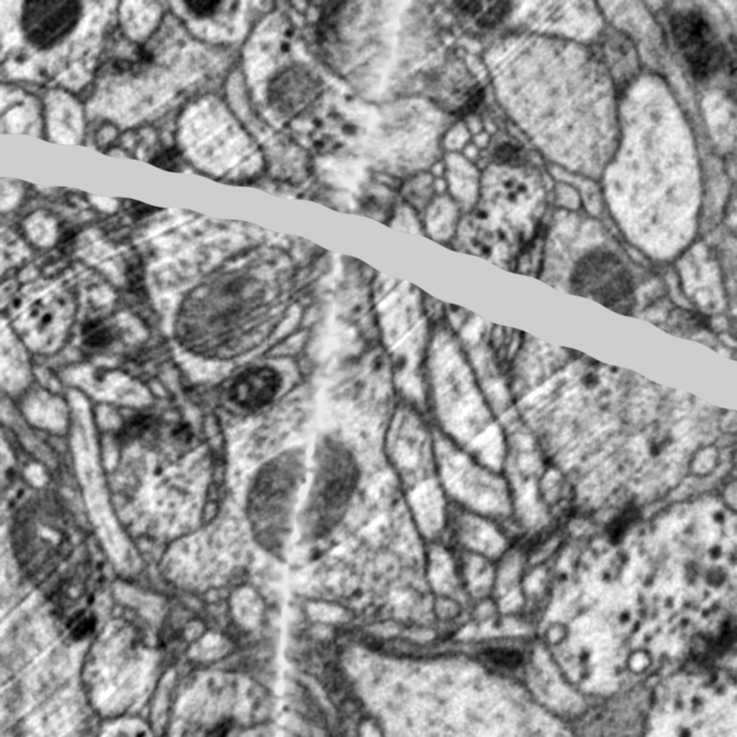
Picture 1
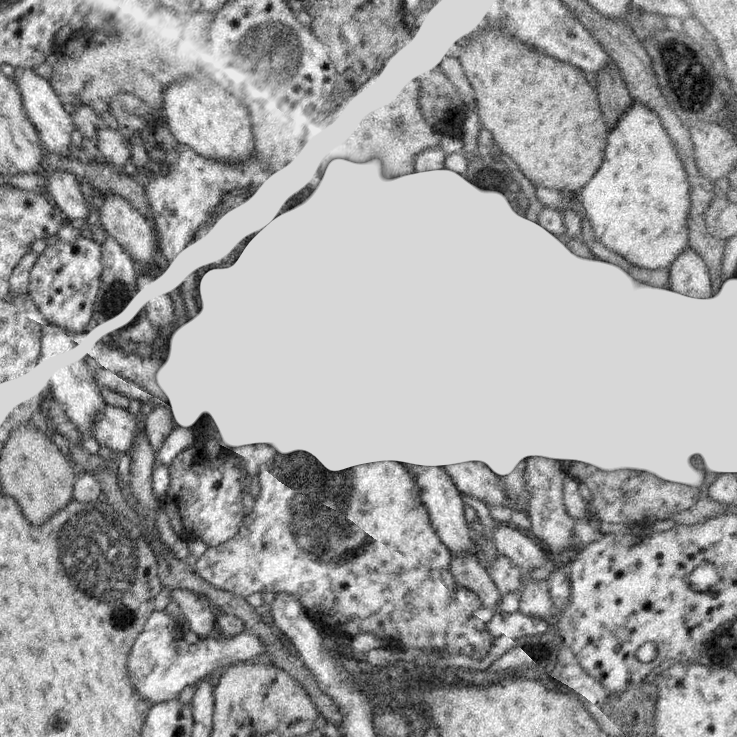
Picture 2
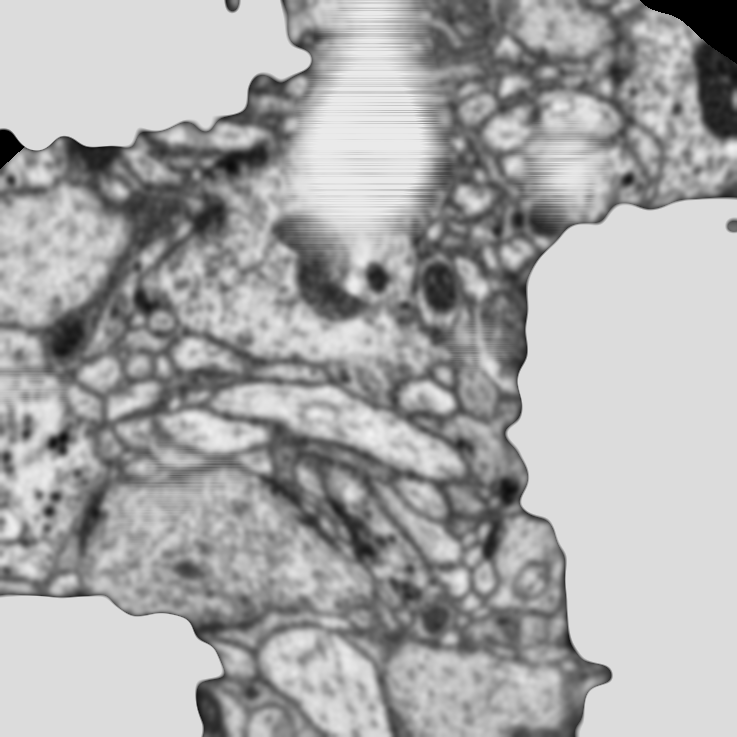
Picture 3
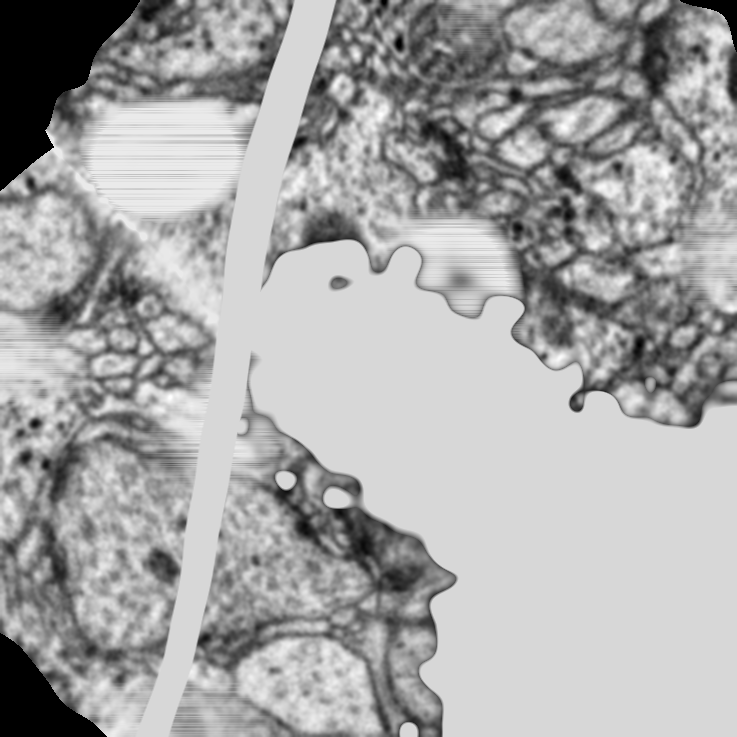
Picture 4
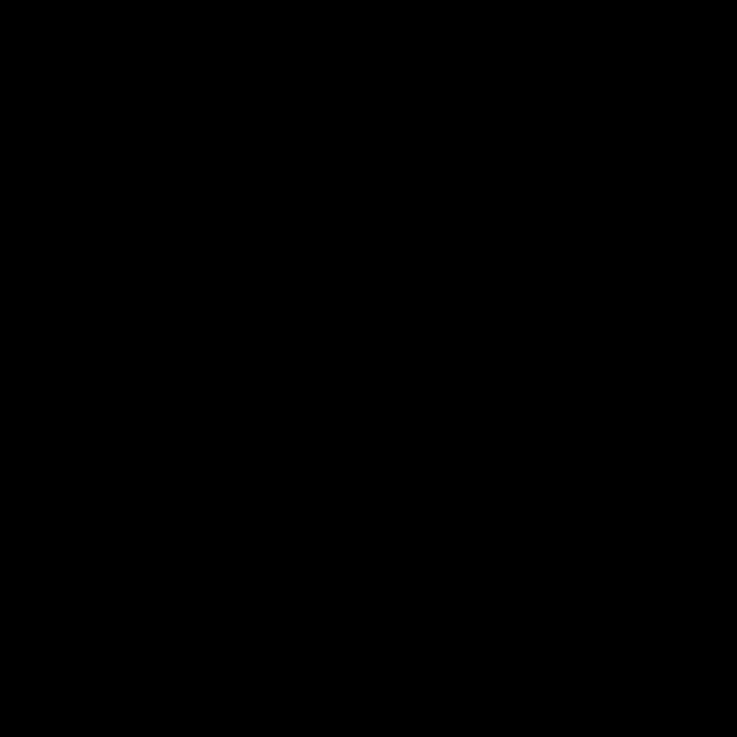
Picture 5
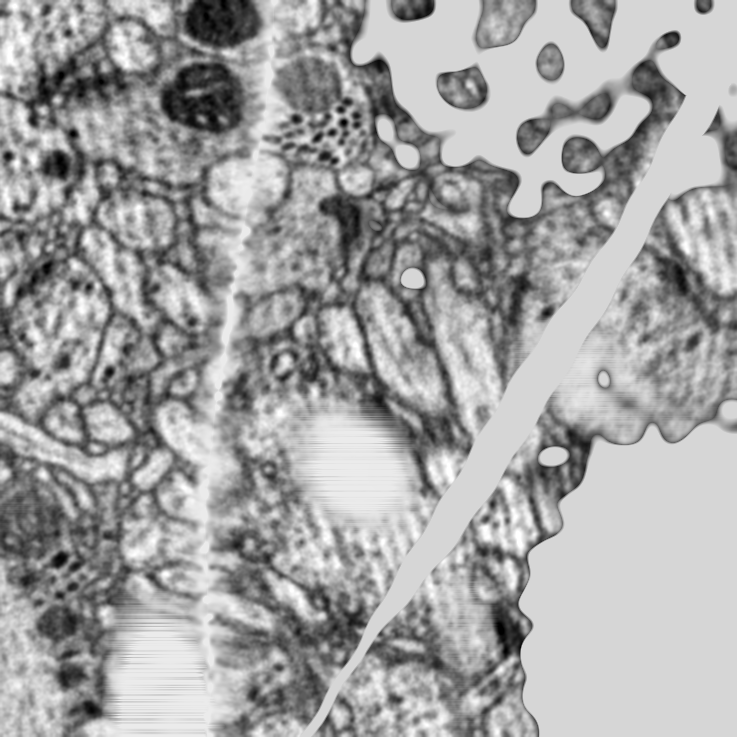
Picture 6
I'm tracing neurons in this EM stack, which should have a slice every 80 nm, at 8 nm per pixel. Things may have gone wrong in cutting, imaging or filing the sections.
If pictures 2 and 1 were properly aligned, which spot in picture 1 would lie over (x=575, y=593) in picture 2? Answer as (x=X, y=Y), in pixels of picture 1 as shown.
(x=558, y=596)

